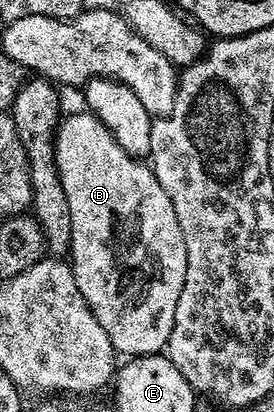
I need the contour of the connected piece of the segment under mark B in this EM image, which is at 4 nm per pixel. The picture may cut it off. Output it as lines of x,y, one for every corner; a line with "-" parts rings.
92,113
85,115
66,114
60,120
55,132
55,158
57,160
57,172
63,185
63,193
67,197
67,205
71,213
71,266
75,285
79,285
79,293
87,301
91,313
103,325
107,337
111,341
114,352
125,354
125,357
136,357
138,355
155,355
166,350
171,329
175,321
175,305
179,305
179,293
183,289
183,281
187,273
187,249
183,241
183,233
179,229
179,221
175,217
175,209
171,205
171,197
159,185
159,181
153,176
152,166
140,158
126,153
116,141
113,135
104,127

